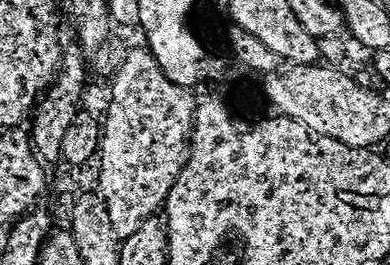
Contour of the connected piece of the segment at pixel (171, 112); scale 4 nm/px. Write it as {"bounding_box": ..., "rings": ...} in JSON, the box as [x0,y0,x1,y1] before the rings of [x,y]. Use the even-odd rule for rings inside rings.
{"bounding_box":[97,48,197,239],"rings":[[[146,48],[131,50],[119,62],[115,79],[111,82],[111,99],[107,102],[107,119],[101,122],[99,136],[99,185],[97,190],[108,208],[110,223],[118,238],[125,239],[147,218],[152,217],[167,201],[169,188],[177,180],[181,168],[187,162],[191,121],[195,118],[197,98],[188,87],[173,84],[157,64],[151,51]]]}

